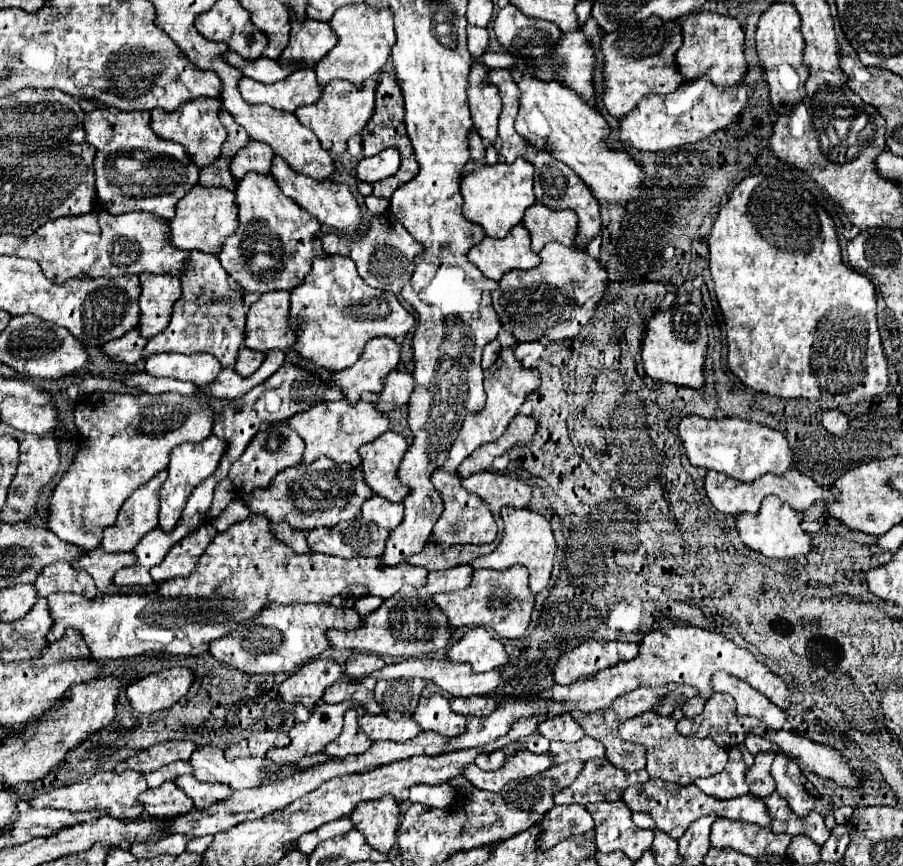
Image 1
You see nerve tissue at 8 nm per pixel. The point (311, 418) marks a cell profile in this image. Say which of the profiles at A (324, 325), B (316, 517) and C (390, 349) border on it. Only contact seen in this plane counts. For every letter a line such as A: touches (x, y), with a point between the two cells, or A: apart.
A: apart
B: touches (332, 460)
C: touches (360, 397)

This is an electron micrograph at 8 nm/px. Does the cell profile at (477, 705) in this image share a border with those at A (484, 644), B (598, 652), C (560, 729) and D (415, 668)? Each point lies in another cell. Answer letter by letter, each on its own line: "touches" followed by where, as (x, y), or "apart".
A: apart
B: apart
C: apart
D: touches (473, 694)

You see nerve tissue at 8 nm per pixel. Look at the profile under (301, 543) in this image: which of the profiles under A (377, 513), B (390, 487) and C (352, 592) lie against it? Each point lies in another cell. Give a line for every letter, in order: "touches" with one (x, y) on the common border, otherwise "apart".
A: apart
B: apart
C: apart

